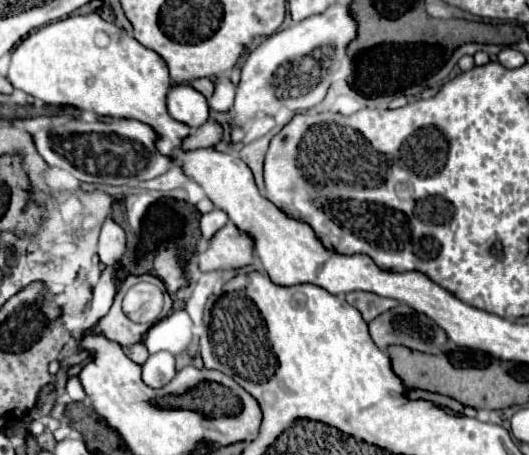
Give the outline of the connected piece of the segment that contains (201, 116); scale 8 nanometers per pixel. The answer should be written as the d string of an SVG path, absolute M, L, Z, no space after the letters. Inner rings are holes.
M177 85L167 95L169 115L189 127L201 127L209 119L207 99L189 85Z

